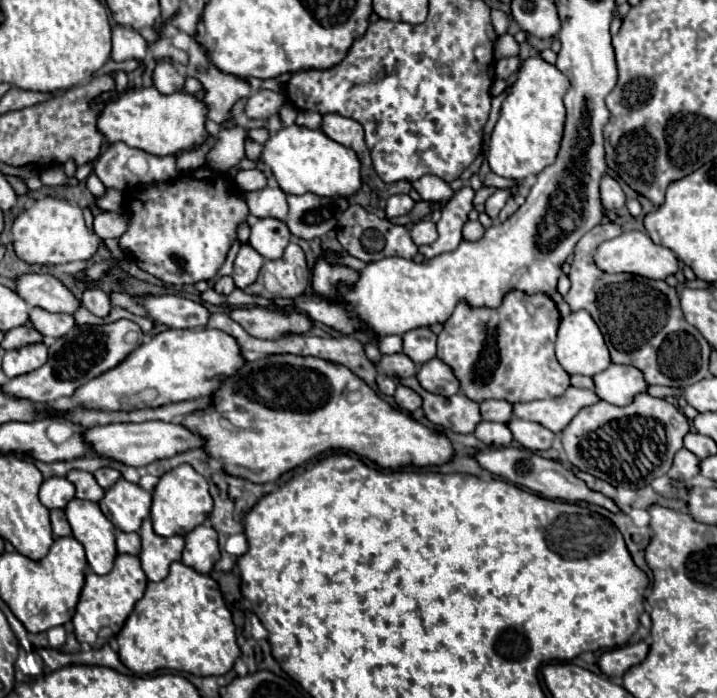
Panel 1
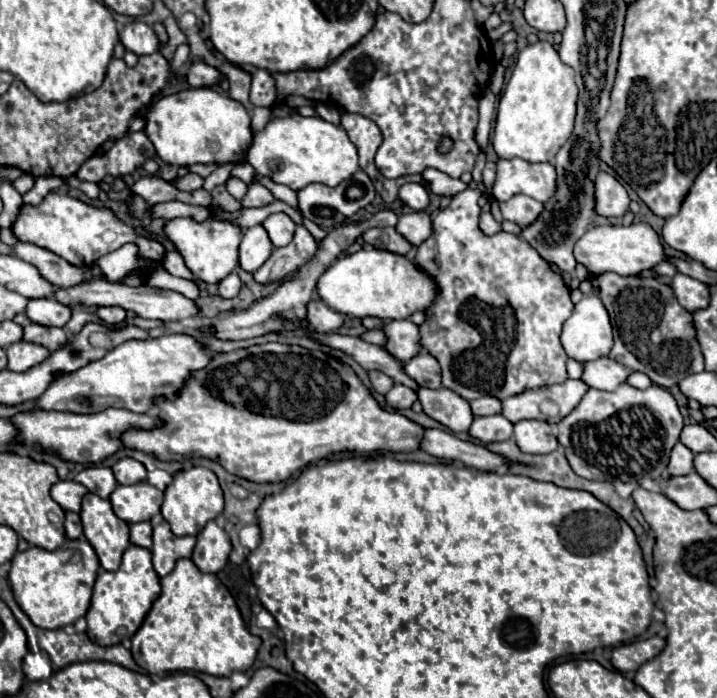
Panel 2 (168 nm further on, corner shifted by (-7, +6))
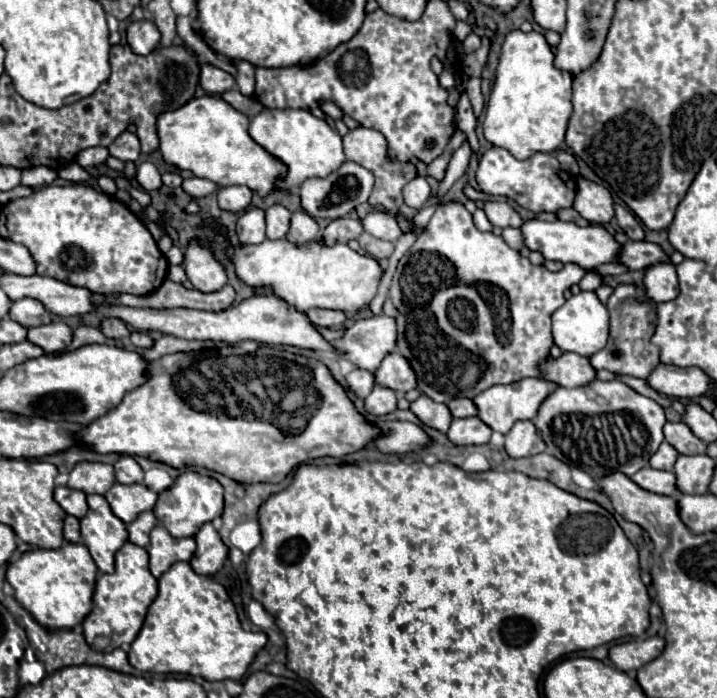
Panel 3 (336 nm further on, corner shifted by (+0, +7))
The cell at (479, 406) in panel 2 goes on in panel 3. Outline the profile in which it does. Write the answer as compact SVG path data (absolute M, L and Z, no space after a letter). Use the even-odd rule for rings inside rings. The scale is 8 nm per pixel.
M455 398L447 406L455 418L477 416L477 408L473 408L473 400L469 400L469 398Z

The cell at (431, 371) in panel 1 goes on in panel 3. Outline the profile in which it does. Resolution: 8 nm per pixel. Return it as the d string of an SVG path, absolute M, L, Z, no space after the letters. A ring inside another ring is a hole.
M391 352L385 356L379 370L375 372L375 378L381 386L403 394L417 388L417 376L413 368L409 368L409 360L405 360L405 356L401 356L399 352Z

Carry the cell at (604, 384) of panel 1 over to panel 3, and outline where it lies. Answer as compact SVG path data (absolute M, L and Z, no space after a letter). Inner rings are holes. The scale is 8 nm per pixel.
M563 352L559 360L549 358L547 362L543 362L541 370L545 380L557 382L563 388L585 386L597 378L597 370L589 364L589 358L573 354L573 352Z

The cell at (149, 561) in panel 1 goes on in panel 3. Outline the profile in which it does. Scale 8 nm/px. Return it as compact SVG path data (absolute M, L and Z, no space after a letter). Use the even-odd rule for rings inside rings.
M155 526L151 532L151 544L147 548L149 552L149 570L155 578L159 578L165 570L169 570L171 564L179 560L189 560L195 552L195 540L193 538L173 538L165 528Z

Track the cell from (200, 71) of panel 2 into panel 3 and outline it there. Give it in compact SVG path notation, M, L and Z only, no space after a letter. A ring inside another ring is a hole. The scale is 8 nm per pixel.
M201 64L201 80L199 86L207 92L207 94L223 94L225 90L235 86L235 78L227 72L223 72L217 66L211 64Z

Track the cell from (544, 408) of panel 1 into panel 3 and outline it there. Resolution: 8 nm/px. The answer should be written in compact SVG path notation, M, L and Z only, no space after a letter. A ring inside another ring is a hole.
M525 378L519 380L515 384L507 384L507 386L493 386L485 392L481 392L479 396L473 398L477 410L479 410L479 418L491 426L493 430L507 434L511 430L511 426L519 420L533 420L545 400L545 396L549 396L549 392L553 392L557 388L557 384L553 384L551 380L543 380L543 378Z

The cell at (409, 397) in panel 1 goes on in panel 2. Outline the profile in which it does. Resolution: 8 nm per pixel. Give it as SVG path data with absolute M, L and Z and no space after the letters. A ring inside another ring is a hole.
M394 385L386 393L386 405L392 409L410 409L416 399L418 399L416 393L404 385Z

